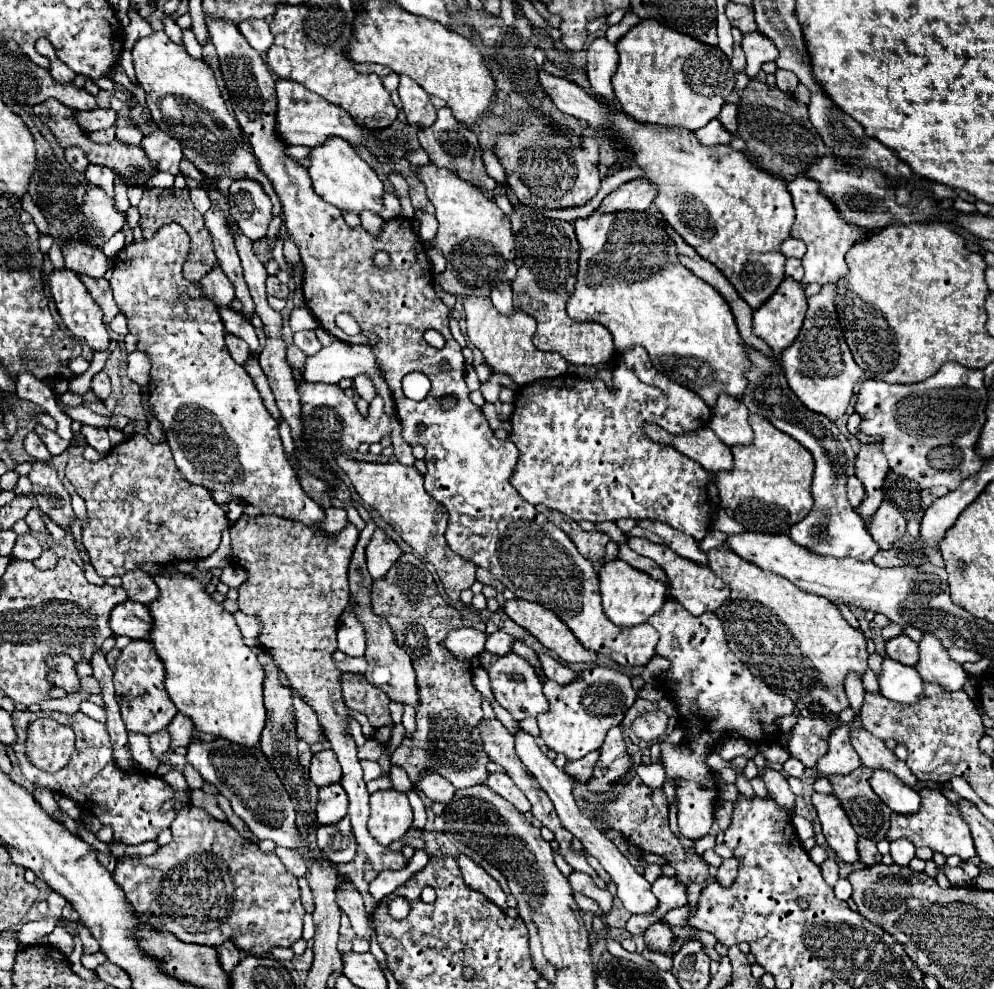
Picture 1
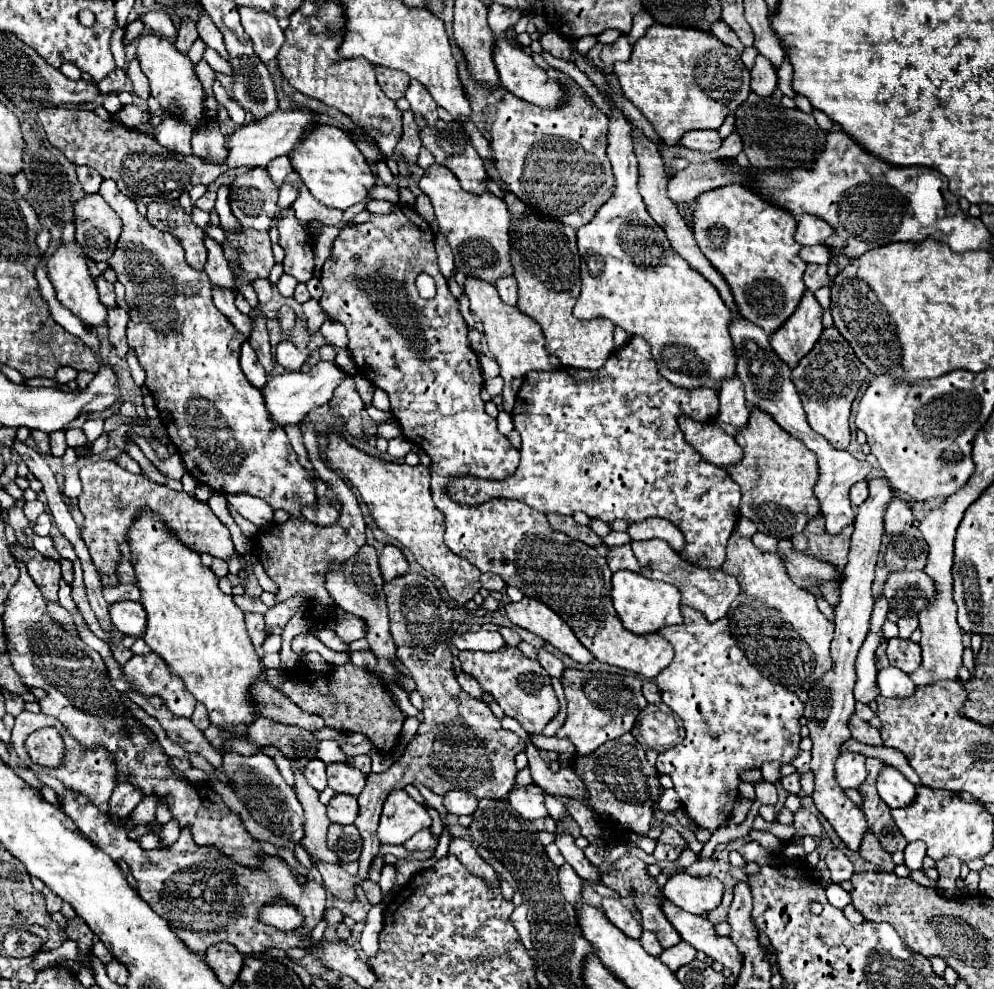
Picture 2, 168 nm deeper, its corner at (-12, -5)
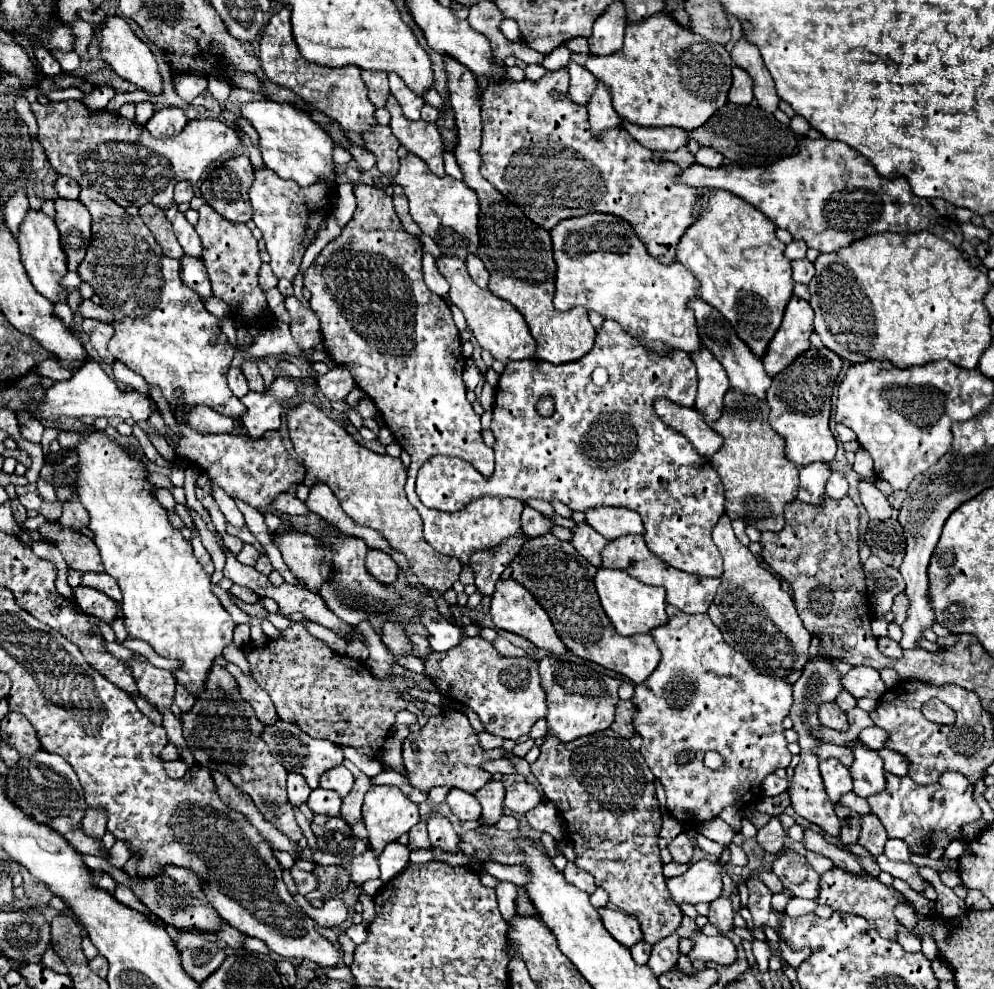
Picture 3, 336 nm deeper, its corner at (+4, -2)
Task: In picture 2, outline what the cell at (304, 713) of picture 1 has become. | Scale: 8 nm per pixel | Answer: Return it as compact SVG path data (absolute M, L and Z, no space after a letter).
M264 681L252 687L252 697L260 701L260 715L264 717L282 721L284 725L296 725L310 733L316 733L324 727L324 719L320 715L304 713L304 709L296 707L296 703L292 703L290 697L286 697L282 691L276 691Z

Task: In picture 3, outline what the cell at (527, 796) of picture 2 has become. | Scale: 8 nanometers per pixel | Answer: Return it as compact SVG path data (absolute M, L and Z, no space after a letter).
M518 782L518 784L512 784L506 788L504 804L508 810L512 810L516 814L526 814L528 810L536 808L540 802L542 802L542 796L528 782Z

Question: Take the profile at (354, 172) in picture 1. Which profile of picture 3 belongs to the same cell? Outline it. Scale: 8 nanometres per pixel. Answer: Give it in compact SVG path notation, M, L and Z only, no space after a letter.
M258 100L258 102L246 102L240 106L240 116L246 118L252 128L256 130L260 138L260 152L266 168L274 170L284 180L294 180L300 186L316 184L322 176L328 178L330 190L336 188L334 180L334 162L332 162L332 150L334 142L332 138L310 120L308 114L298 110L292 104L280 104L272 100Z

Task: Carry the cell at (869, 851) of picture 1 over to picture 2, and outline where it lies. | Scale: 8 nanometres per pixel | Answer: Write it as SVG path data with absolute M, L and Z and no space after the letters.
M868 831L868 833L864 835L864 839L862 839L860 855L862 855L866 861L874 863L880 871L894 871L894 867L896 867L894 861L892 861L892 857L890 857L890 853L878 843L876 837L872 837L870 831Z

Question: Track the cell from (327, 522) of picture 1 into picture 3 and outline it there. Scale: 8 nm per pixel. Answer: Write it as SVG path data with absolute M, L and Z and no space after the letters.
M288 492L278 494L278 496L276 496L276 502L272 502L272 508L274 508L276 512L280 512L280 514L288 514L288 516L294 516L294 514L298 514L298 516L306 516L306 514L310 514L308 506L306 506L304 502L300 502L296 496L288 494Z

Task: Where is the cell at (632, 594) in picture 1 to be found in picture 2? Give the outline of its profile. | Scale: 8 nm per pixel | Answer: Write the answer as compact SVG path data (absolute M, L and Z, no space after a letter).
M618 571L612 575L612 601L624 627L636 635L656 633L664 625L676 625L680 615L680 591L672 583L652 581L634 571Z

